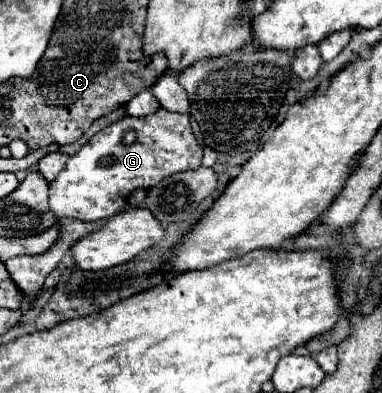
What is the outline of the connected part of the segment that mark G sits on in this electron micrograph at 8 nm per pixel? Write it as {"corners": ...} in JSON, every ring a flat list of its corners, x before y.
{"corners":[[157,109,147,117,121,117,113,125,95,133,69,161,65,169,57,175,55,181,49,183,49,207,57,219,73,217,81,221,97,221,111,217,125,209,127,197,137,189,149,189,157,185,161,179,187,169,197,169,201,165,203,149,199,147,195,135,191,133,189,115,187,113,171,113,167,109]]}

